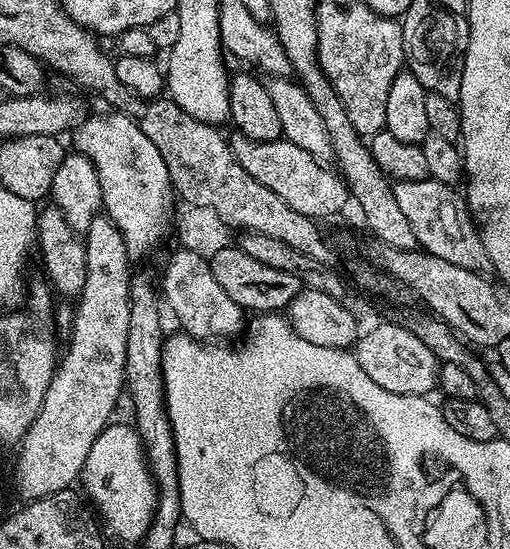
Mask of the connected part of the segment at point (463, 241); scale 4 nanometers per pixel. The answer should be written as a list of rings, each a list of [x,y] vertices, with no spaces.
[[[433,177],[393,185],[393,196],[397,196],[401,213],[405,220],[409,220],[409,228],[413,228],[413,236],[422,249],[433,256],[441,256],[441,260],[449,260],[449,264],[457,264],[457,268],[487,274],[491,270],[491,261],[485,252],[485,244],[481,244],[481,236],[466,201],[460,195],[458,198],[455,192]]]

